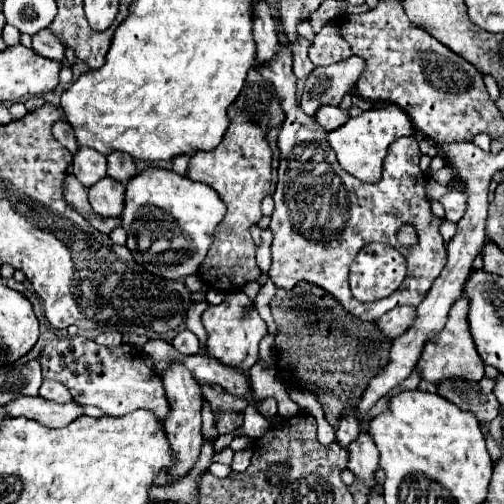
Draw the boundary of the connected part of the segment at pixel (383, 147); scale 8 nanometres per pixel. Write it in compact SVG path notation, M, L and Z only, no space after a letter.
M388 105L382 109L364 111L358 117L350 117L342 127L330 131L326 139L344 171L348 171L350 175L362 181L378 181L382 175L382 161L386 157L388 145L394 143L398 137L412 135L412 133L414 133L414 127L406 117L406 113L396 105Z

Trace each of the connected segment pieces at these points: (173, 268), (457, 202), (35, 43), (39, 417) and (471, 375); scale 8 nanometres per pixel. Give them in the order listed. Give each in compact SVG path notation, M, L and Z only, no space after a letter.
M148 167L126 183L122 211L122 227L128 233L126 247L146 271L166 279L182 279L198 271L224 213L222 199L208 185L170 169Z
M456 189L448 191L448 193L440 199L440 203L442 203L444 211L446 211L446 219L448 219L448 221L458 223L458 221L462 219L462 215L464 215L464 211L466 211L466 195L464 195L462 191L456 191Z
M38 31L34 37L32 37L32 49L46 57L46 59L54 59L54 61L64 61L64 45L48 31Z
M18 397L14 401L8 401L4 409L8 417L28 417L48 427L64 427L82 415L80 405L74 401L72 405L60 405L42 397Z
M464 297L460 301L456 301L454 309L450 309L444 329L436 337L426 341L422 355L416 363L416 371L424 381L434 383L434 385L440 385L448 379L466 379L466 381L476 383L484 377L484 363L482 363L478 351L474 349L474 341L472 341L468 325L466 325L466 299Z

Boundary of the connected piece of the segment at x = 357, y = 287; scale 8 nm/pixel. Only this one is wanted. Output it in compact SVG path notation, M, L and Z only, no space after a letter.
M372 243L356 255L350 267L352 295L358 301L376 301L376 299L388 297L400 287L400 283L404 281L404 275L406 275L406 259L392 247L386 247L382 243Z

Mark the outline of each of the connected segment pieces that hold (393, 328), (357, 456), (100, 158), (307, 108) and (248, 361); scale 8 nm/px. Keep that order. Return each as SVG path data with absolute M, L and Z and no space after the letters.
M394 307L376 321L378 329L392 339L402 335L406 331L406 325L410 325L410 317L414 317L414 309L416 307Z
M360 429L356 441L348 447L350 461L348 469L362 479L368 487L374 485L374 471L378 469L378 449L368 429Z
M80 147L72 161L72 173L78 177L78 181L82 181L82 185L94 185L94 181L106 175L106 155Z
M352 55L328 67L316 67L306 79L300 107L304 113L314 115L322 105L338 105L340 99L352 91L364 69L366 61L358 55Z
M242 291L230 293L230 295L226 295L226 299L220 305L216 305L216 307L210 305L202 313L202 323L208 331L206 345L208 345L208 351L212 357L222 361L224 365L234 365L244 371L248 371L258 361L258 343L268 333L268 325L258 315L254 301L246 293L242 293Z

